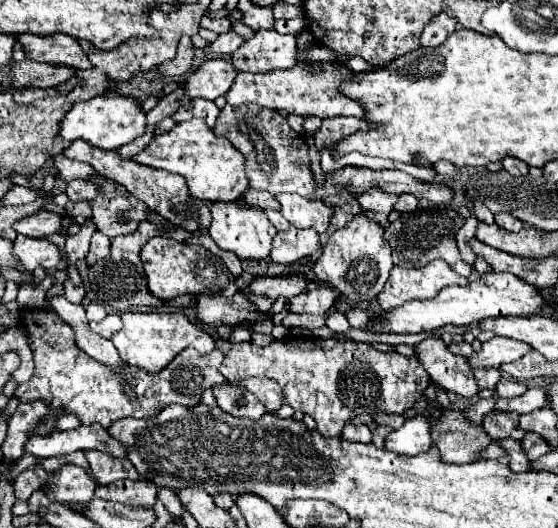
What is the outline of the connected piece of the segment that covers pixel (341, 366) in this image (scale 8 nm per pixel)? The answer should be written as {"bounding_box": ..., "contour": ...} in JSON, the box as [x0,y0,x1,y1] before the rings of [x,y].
{"bounding_box":[220,336,430,438],"contour":[[[291,336],[274,340],[272,344],[260,348],[252,342],[246,344],[232,344],[228,354],[224,356],[224,362],[220,366],[220,374],[228,382],[238,382],[242,378],[250,376],[264,376],[272,378],[280,384],[284,392],[284,402],[290,404],[294,410],[302,410],[304,414],[310,414],[316,424],[318,432],[322,436],[334,438],[342,432],[346,422],[358,414],[404,414],[414,406],[414,402],[422,396],[422,392],[428,388],[430,376],[424,372],[422,364],[412,356],[402,356],[398,352],[378,352],[370,344],[362,342],[336,342],[336,340],[302,340]]]}

